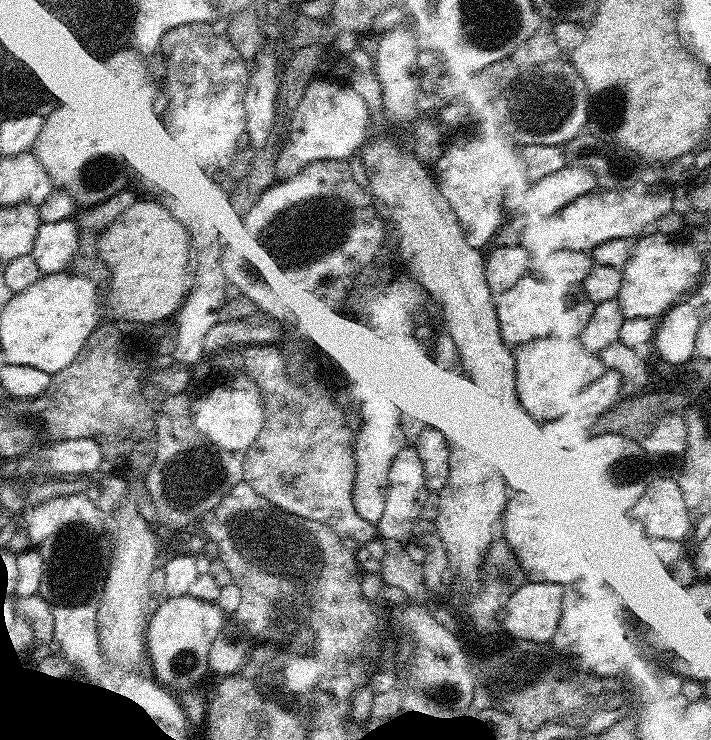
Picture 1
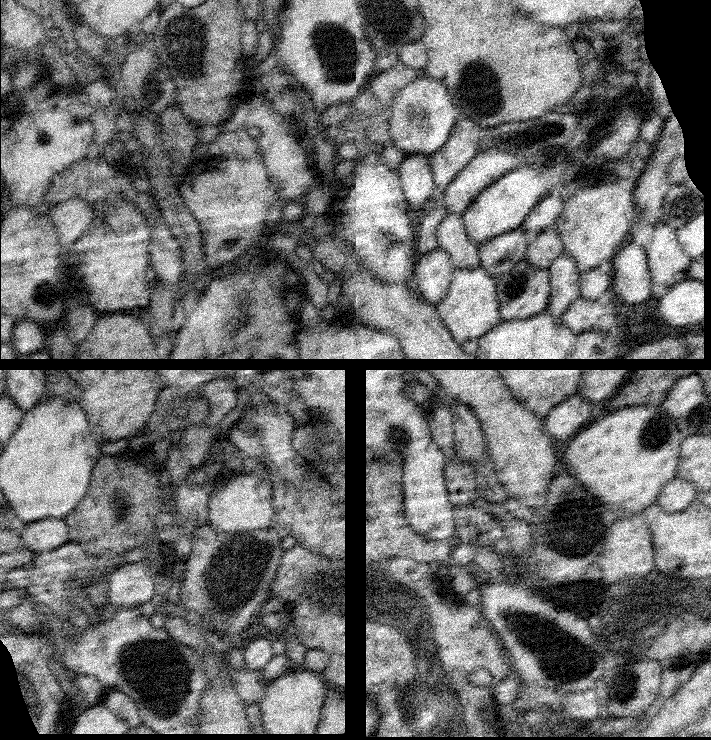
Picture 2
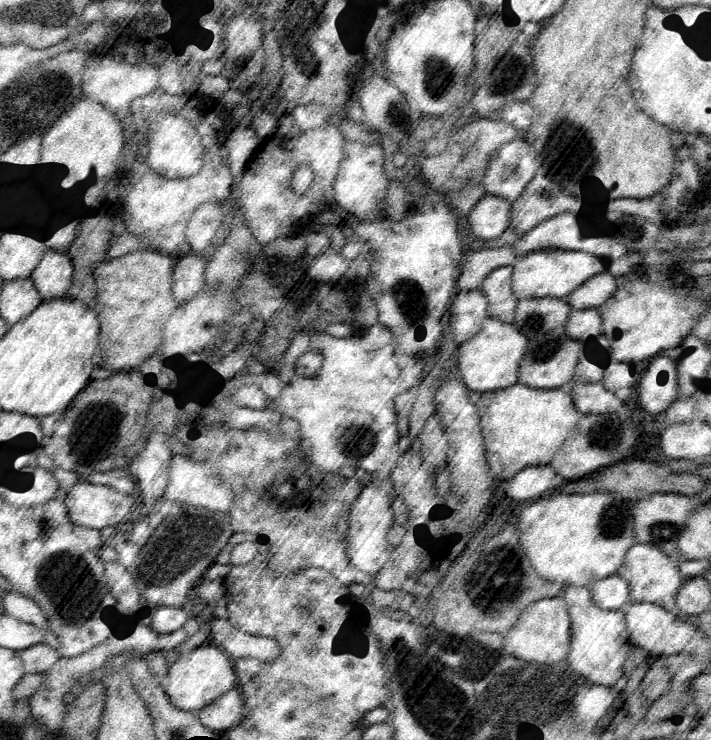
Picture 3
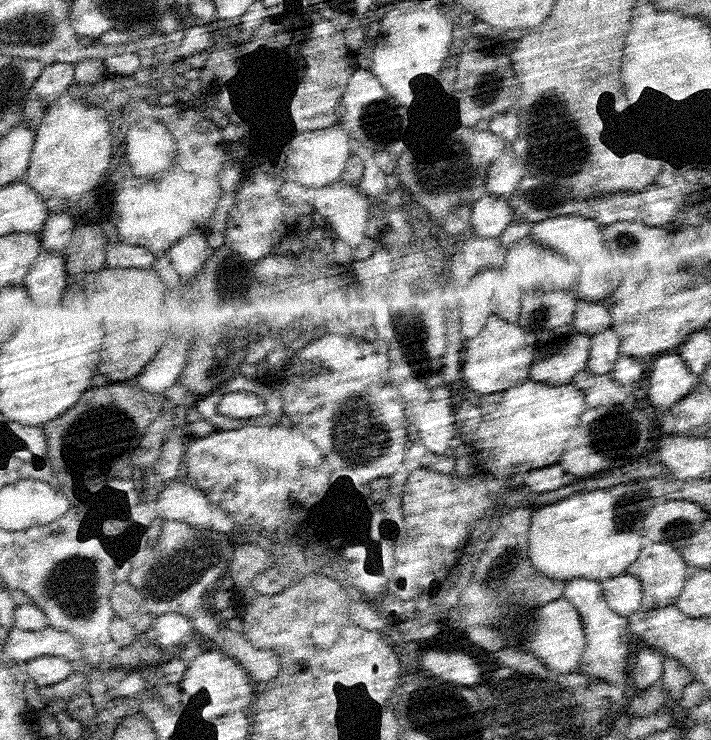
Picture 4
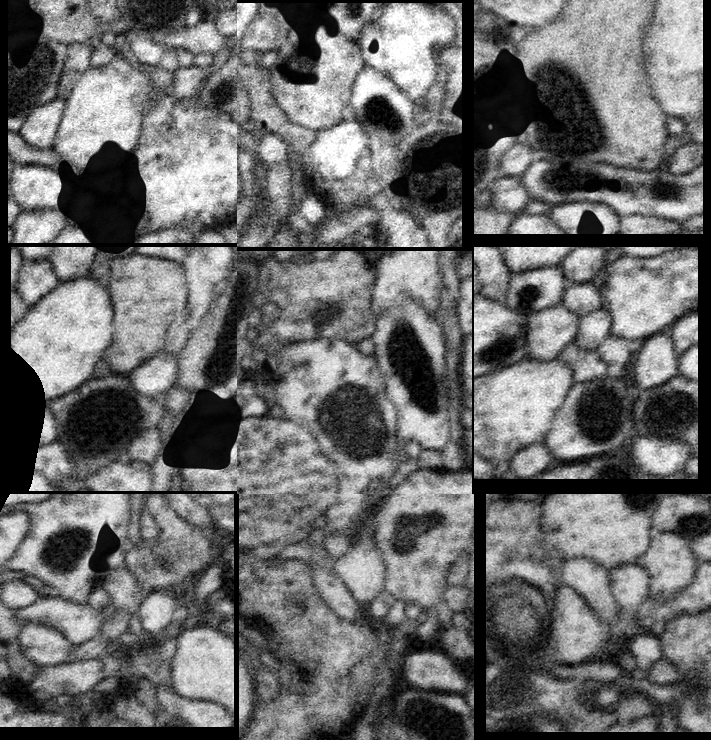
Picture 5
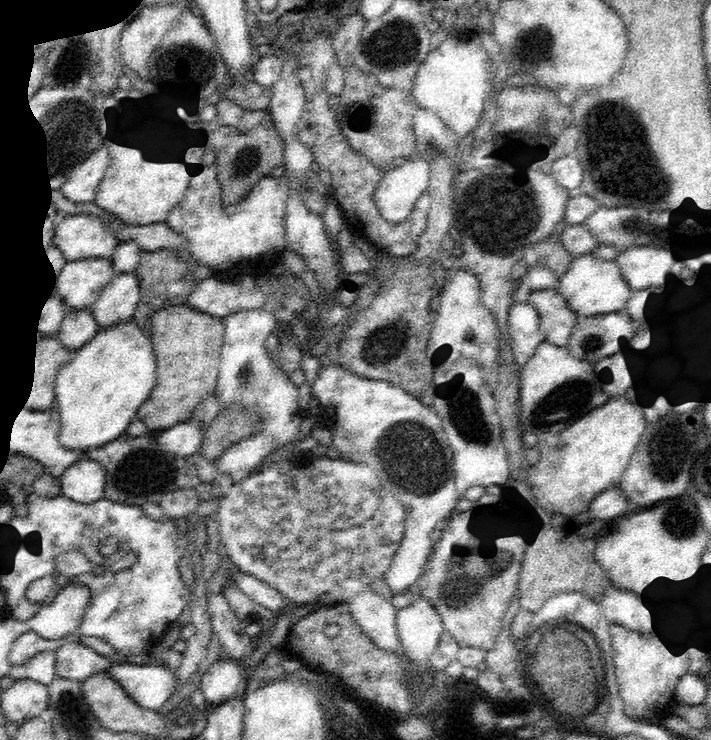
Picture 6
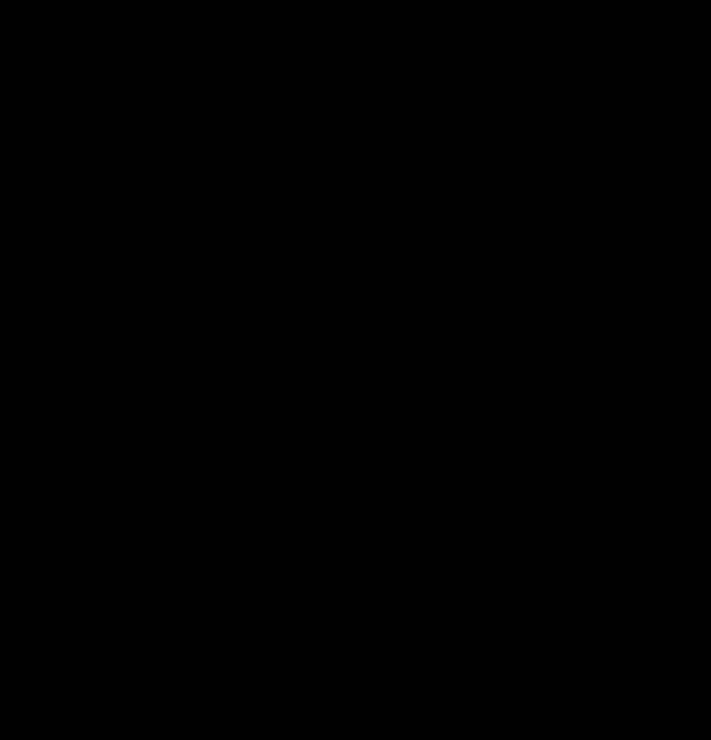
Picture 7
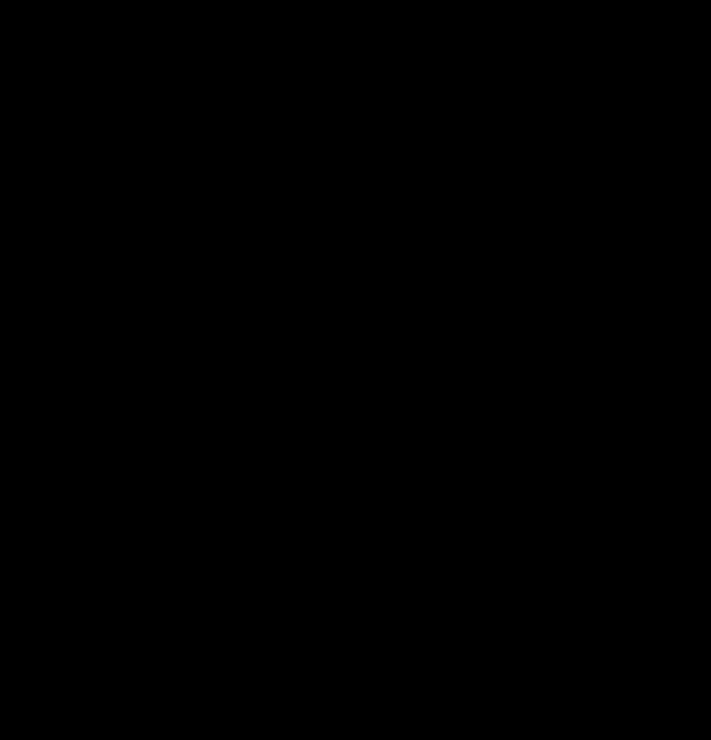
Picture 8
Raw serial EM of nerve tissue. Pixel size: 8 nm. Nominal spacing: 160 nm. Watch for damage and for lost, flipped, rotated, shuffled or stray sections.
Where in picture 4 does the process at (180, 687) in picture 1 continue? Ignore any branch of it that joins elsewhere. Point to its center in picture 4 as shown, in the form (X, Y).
(214, 686)

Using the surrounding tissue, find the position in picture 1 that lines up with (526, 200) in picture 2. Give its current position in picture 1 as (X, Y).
(610, 225)

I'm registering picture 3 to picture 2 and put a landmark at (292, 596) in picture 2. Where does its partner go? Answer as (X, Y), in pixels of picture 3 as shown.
(228, 572)

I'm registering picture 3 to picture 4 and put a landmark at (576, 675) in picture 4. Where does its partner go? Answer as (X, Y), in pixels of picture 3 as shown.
(567, 674)

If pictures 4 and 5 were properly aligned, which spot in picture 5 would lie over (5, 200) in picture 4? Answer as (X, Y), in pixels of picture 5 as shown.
(25, 183)

